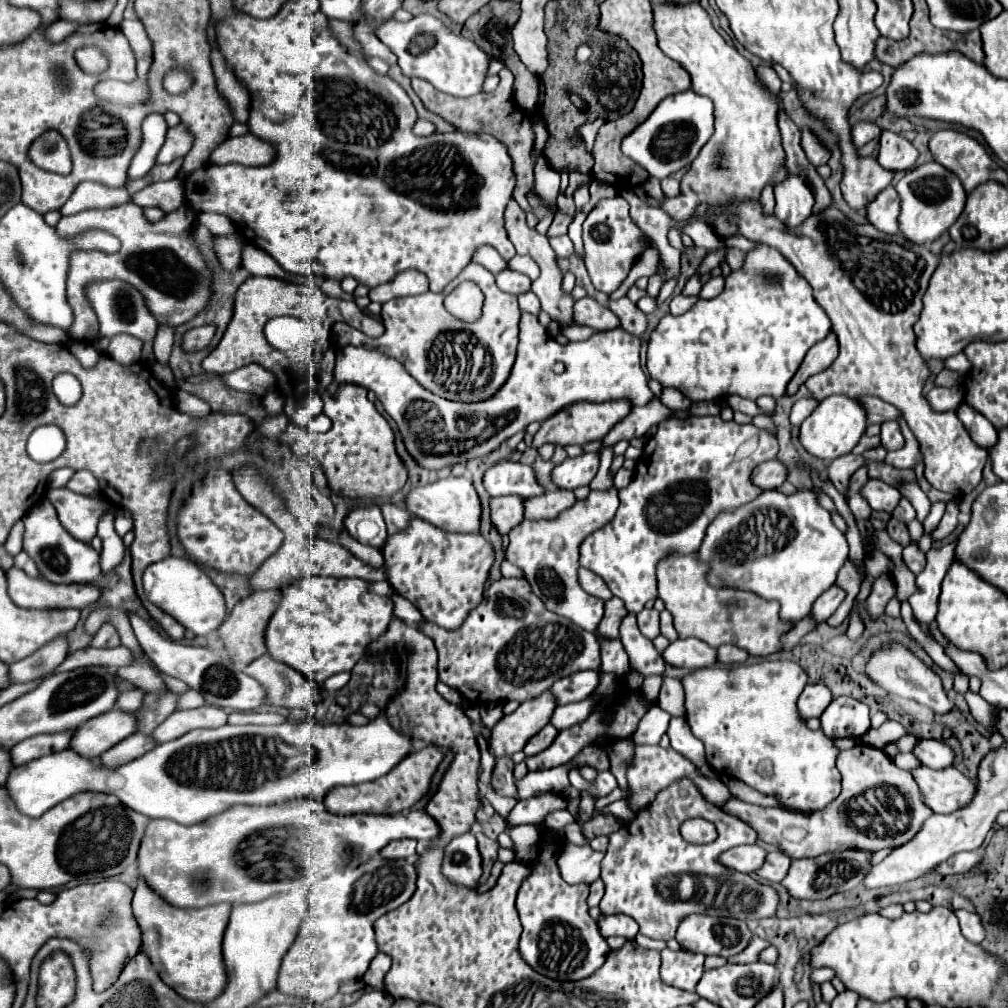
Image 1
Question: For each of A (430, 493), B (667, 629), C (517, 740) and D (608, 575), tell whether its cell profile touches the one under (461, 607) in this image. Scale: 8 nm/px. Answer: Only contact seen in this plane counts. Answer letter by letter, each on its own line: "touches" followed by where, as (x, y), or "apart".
A: touches (443, 528)
B: apart
C: apart
D: apart

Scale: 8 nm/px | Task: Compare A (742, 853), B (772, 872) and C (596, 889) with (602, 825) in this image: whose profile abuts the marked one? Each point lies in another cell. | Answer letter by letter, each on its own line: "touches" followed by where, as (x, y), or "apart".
A: apart
B: apart
C: apart

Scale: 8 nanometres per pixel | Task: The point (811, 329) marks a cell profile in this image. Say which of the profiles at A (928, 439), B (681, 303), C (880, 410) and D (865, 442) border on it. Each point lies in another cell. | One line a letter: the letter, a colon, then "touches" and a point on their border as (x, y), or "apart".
A: touches (803, 278)
B: touches (685, 311)
C: apart
D: apart

